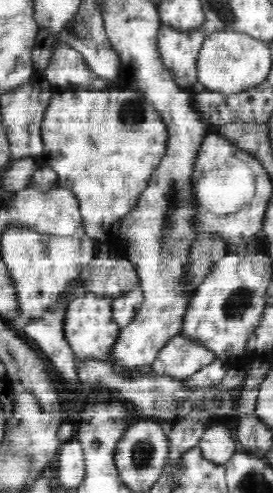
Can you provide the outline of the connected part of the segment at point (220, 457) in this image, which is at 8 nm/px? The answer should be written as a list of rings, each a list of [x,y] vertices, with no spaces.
[[[222,417],[206,426],[198,446],[206,461],[225,464],[239,448],[237,441],[234,440],[234,433],[225,424],[225,419],[220,419]]]

